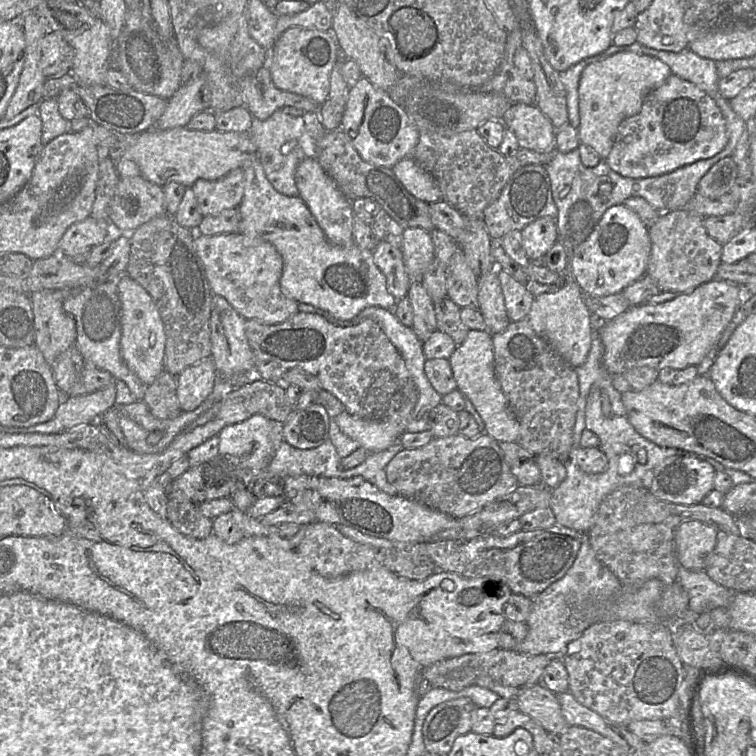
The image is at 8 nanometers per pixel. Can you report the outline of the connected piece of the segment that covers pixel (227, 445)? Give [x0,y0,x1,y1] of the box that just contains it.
[219,414,284,472]

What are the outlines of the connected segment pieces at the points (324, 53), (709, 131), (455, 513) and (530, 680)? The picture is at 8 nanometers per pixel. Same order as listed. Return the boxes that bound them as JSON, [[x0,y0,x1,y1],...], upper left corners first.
[[267,27,340,105],[605,74,727,177],[386,432,520,518],[422,649,552,697]]

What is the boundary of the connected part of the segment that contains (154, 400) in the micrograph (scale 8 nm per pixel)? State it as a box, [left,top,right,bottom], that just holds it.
[143,370,182,419]

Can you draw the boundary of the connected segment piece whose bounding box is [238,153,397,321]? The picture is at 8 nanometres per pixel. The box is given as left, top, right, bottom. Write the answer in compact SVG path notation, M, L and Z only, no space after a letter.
M257 153L246 159L242 169L244 194L238 206L241 217L238 231L247 237L262 239L275 246L283 259L280 287L286 297L320 308L341 321L352 320L363 309L371 306L388 310L395 308L397 300L388 291L386 278L374 263L372 251L363 249L356 243L349 246L331 243L299 195L286 196L273 187L265 175Z

